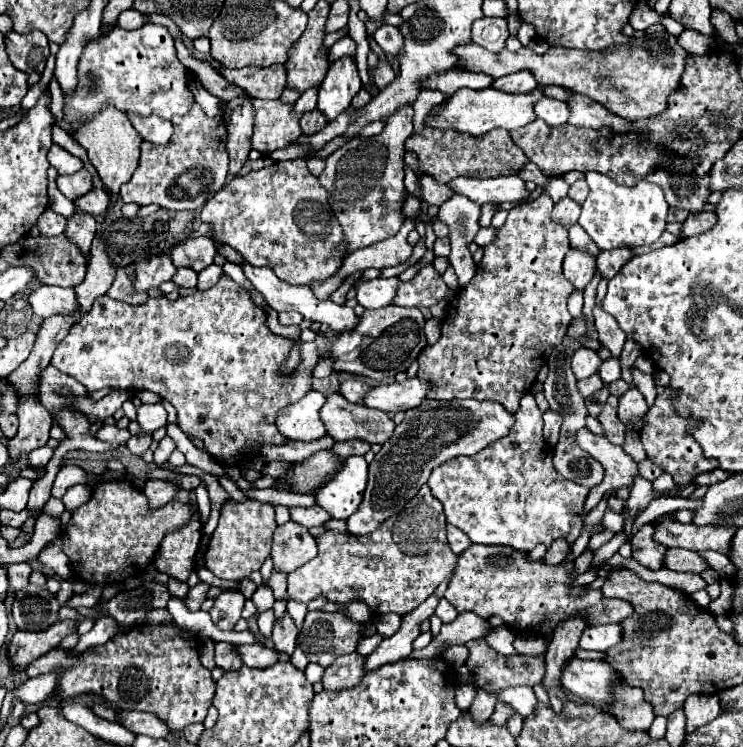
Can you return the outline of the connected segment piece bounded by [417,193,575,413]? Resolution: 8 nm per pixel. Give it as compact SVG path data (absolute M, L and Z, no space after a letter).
M541 193L541 197L523 207L513 207L505 225L499 229L497 239L483 247L485 253L477 265L475 277L449 299L439 341L419 353L417 377L435 383L429 399L491 399L501 401L515 413L521 397L531 391L539 369L567 333L571 323L567 299L575 291L561 273L563 257L569 251L567 229L551 219L551 209L553 199L547 193Z

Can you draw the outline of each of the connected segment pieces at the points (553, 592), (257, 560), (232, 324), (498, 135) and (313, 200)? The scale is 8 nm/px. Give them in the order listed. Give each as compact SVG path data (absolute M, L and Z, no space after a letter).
M475 543L459 555L457 573L449 581L445 599L459 613L473 611L483 619L497 615L515 633L541 633L545 637L551 637L557 625L571 617L581 617L587 625L605 625L625 621L625 617L633 615L633 605L623 599L607 599L601 589L573 587L573 571L573 561L551 567L543 559L531 561L529 553L507 545Z
M229 501L229 505L221 509L219 525L209 541L205 553L205 567L219 579L239 583L241 579L257 571L263 565L265 557L271 553L273 529L275 529L273 505L261 501L241 501L241 503Z
M221 275L211 289L195 291L193 295L179 297L177 301L161 297L133 307L123 301L109 299L107 295L97 297L91 311L85 313L57 345L51 365L83 383L89 391L111 387L129 391L147 389L161 395L177 409L183 433L191 439L203 441L203 449L213 461L225 467L241 467L257 457L251 451L255 445L287 443L287 437L277 433L277 411L299 401L311 391L313 369L319 361L315 341L299 341L301 363L295 373L279 373L293 349L293 343L293 339L275 335L267 325L267 313L257 307L249 293L229 275Z
M425 127L417 137L409 137L409 143L405 145L407 145L405 149L415 151L419 155L419 169L435 177L439 183L447 183L449 179L459 175L477 177L477 179L513 175L527 161L525 153L513 143L509 131L505 129L493 129L485 135L469 135L457 129Z
M305 159L279 161L247 175L235 175L205 203L201 217L205 223L213 223L213 229L217 229L217 233L213 233L217 243L231 245L251 265L271 267L279 279L291 285L309 285L311 281L327 279L339 267L337 261L341 261L341 257L333 257L333 253L337 253L337 245L341 245L341 227L329 209L325 189L319 185L317 177L309 173Z

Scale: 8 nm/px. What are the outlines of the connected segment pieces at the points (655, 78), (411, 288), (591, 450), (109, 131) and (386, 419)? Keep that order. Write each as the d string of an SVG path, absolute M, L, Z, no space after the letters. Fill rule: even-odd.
M655 33L655 35L647 35L643 39L635 39L631 41L631 45L613 45L607 47L603 51L581 51L581 49L565 49L565 47L549 47L549 51L545 55L537 55L527 47L521 47L519 51L511 53L509 49L503 49L499 53L491 53L487 49L481 49L479 45L471 43L467 47L457 47L457 55L461 55L461 61L457 61L457 65L463 65L467 71L475 71L475 73L489 73L491 77L501 77L501 75L509 75L509 73L517 73L521 69L529 69L539 85L559 85L559 87L567 87L579 95L587 95L589 99L605 105L611 113L627 119L627 121L637 121L637 119L647 119L653 115L659 115L667 109L667 99L669 95L673 95L677 89L681 89L681 75L685 71L687 59L691 57L679 43L675 35L669 33ZM657 43L659 45L659 53L651 53L649 45Z
M427 265L411 281L399 285L397 301L393 303L403 307L431 307L445 297L445 287L445 281L433 265Z
M583 427L583 429L575 431L573 439L577 445L581 445L581 449L585 449L591 457L595 457L605 469L605 477L603 477L601 485L593 487L587 495L585 511L591 511L601 501L601 497L607 489L627 487L637 477L637 463L629 455L625 455L625 451L621 447L609 443L605 437L595 435L587 427Z
M109 107L103 113L99 113L97 119L93 119L89 123L81 123L81 125L67 125L62 120L54 120L65 131L75 129L75 135L77 135L79 145L83 145L87 149L89 161L97 169L103 185L111 191L111 195L117 195L119 193L119 187L125 181L129 181L129 177L137 169L137 165L139 165L139 153L141 153L141 143L143 143L141 135L135 131L135 127L131 125L129 117L125 113Z
M331 393L321 407L327 435L335 441L363 439L367 443L385 443L391 439L395 423L387 413L379 413L367 405L353 405L341 393Z

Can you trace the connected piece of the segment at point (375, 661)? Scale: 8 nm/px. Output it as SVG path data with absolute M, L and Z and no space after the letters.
M431 595L417 609L403 615L401 629L393 637L383 639L381 645L371 655L367 655L365 667L369 671L373 671L373 669L377 669L377 667L381 667L385 663L395 663L395 661L401 661L401 659L409 657L411 651L413 651L413 641L421 635L419 627L435 611L437 601L439 601L439 597Z

